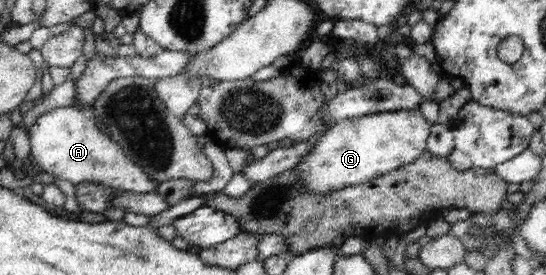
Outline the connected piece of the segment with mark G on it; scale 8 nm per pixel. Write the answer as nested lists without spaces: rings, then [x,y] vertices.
[[[419,108],[347,119],[323,132],[323,137],[317,141],[311,153],[303,157],[293,170],[297,170],[300,185],[315,194],[357,185],[415,161],[427,150],[431,125]]]

